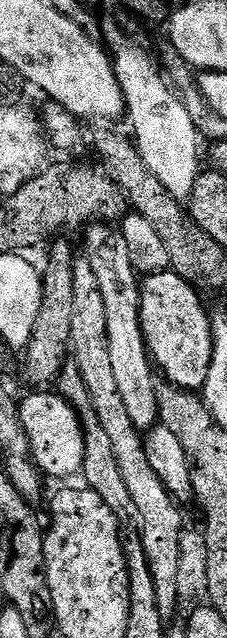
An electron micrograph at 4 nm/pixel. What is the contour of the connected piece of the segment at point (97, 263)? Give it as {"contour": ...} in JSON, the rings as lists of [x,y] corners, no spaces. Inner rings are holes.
{"contour":[[[104,223],[91,224],[86,235],[86,258],[92,265],[93,272],[100,284],[104,298],[104,307],[108,318],[108,341],[111,346],[111,366],[115,382],[123,395],[124,405],[131,416],[132,423],[141,431],[147,431],[159,422],[158,417],[158,379],[153,362],[146,348],[143,337],[141,282],[132,269],[129,260],[128,245],[117,230],[112,231]],[[156,376],[156,378],[154,377]]]}

